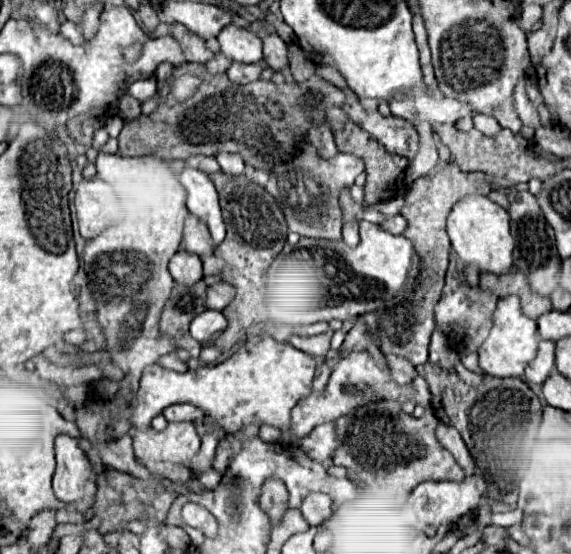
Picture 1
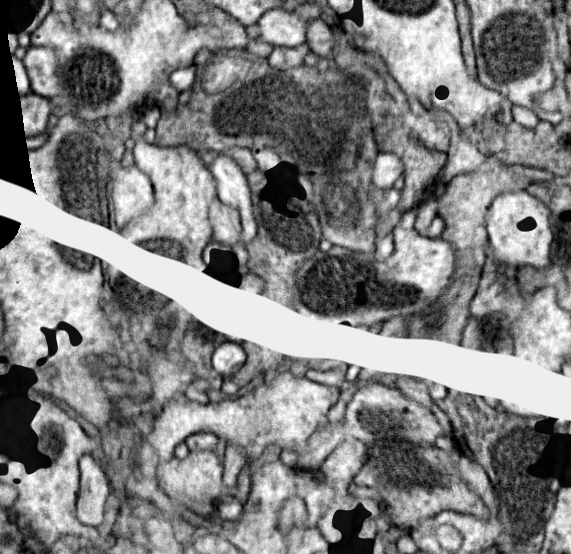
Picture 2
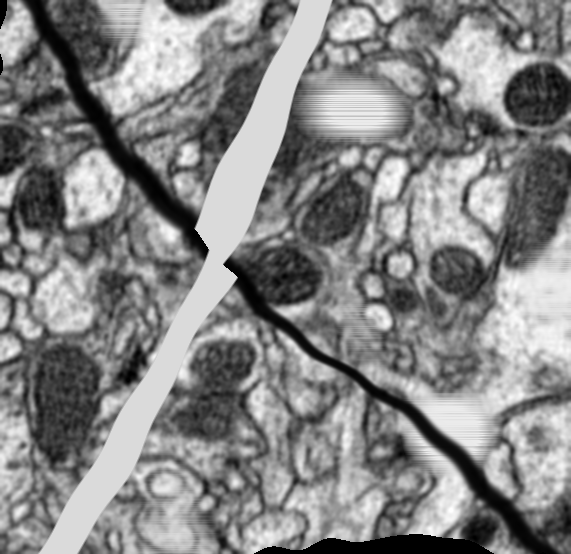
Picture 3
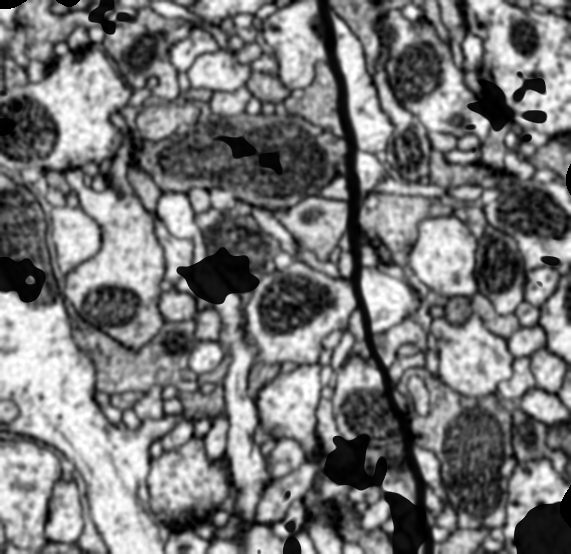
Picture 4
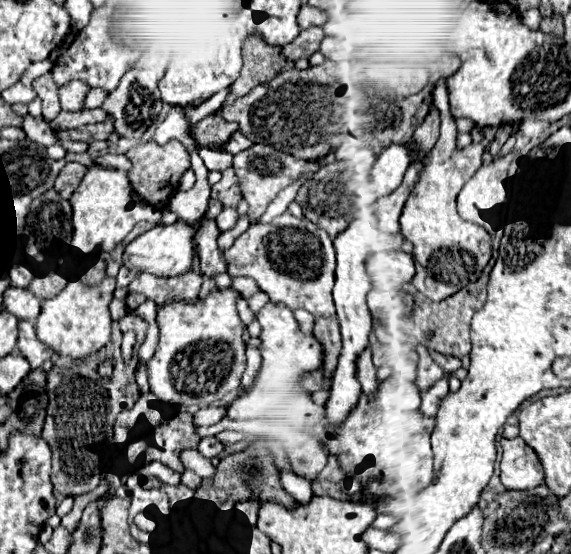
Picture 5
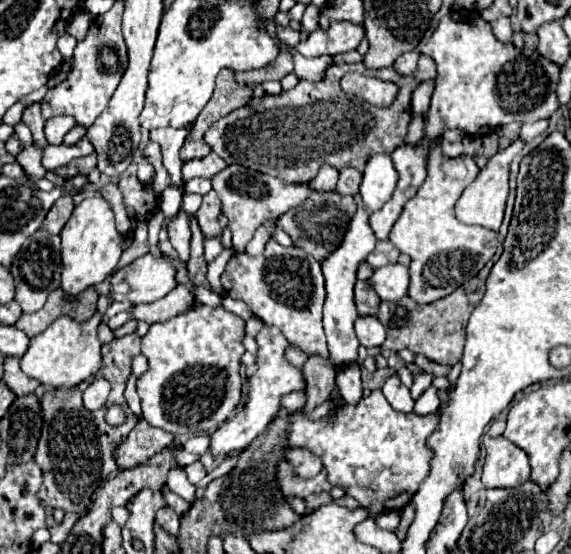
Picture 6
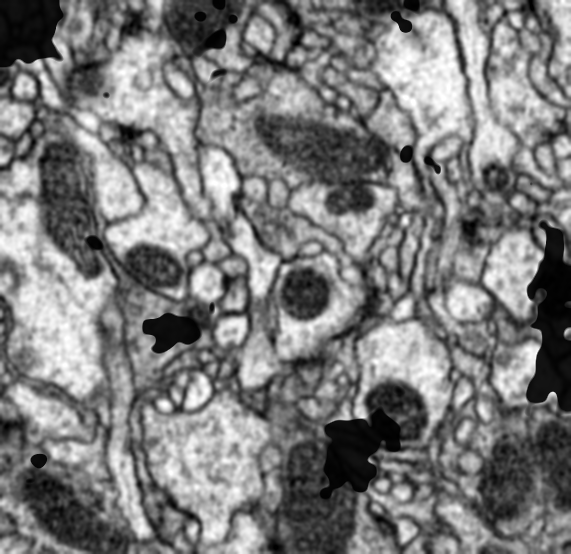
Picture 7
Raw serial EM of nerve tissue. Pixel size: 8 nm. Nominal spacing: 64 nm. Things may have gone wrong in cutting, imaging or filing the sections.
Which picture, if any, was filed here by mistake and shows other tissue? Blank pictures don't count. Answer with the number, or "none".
none

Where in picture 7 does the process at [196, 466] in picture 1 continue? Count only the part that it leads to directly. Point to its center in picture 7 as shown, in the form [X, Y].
[257, 366]

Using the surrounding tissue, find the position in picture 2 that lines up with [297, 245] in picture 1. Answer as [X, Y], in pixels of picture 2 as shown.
[329, 253]

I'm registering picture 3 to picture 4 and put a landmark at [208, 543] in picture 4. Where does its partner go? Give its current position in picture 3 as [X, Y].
[387, 480]

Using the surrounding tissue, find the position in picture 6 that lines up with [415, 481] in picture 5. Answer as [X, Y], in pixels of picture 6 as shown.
[410, 477]

